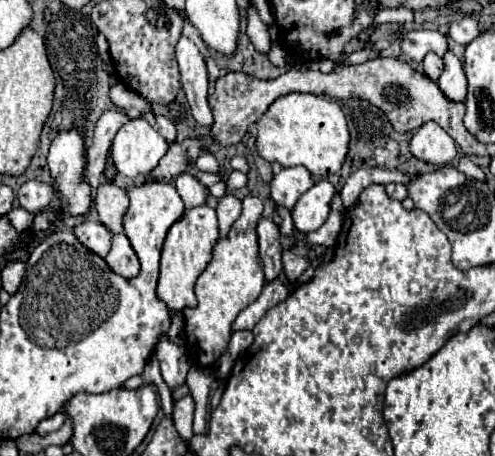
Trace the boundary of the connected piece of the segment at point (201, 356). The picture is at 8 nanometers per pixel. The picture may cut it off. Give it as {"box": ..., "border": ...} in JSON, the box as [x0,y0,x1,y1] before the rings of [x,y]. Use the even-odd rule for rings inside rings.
{"box":[184,195,264,367],"border":[[[246,195],[242,199],[242,215],[230,227],[230,233],[220,239],[212,249],[212,259],[208,267],[200,273],[196,281],[196,307],[184,307],[184,331],[186,331],[186,349],[192,361],[198,361],[202,367],[212,365],[226,351],[230,341],[230,327],[236,315],[258,299],[264,287],[264,271],[258,259],[258,237],[256,225],[262,217],[262,199],[256,195]]]}

